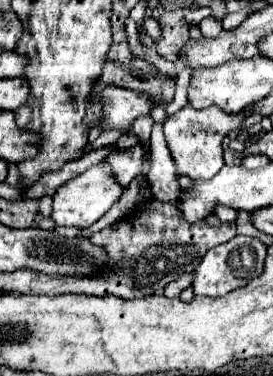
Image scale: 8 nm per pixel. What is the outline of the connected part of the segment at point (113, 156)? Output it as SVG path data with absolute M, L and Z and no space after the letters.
M136 145L134 149L128 149L128 151L116 149L106 157L106 163L110 163L110 167L114 169L114 175L120 181L120 185L128 187L132 179L142 173L142 163L146 157L148 157L146 149L142 145Z

